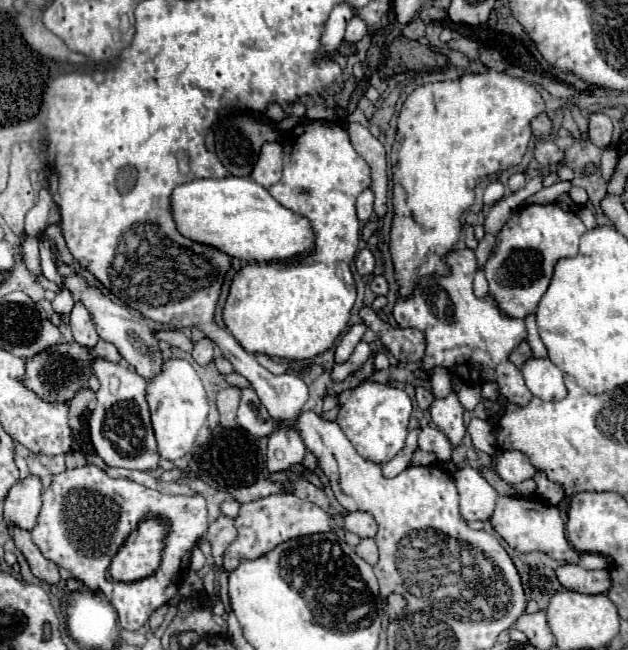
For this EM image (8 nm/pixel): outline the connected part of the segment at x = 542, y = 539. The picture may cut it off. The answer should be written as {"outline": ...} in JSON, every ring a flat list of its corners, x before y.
{"outline":[[504,496,496,502,496,510,490,518,492,528,518,552,546,552,548,556,554,556,556,560,564,562,578,562,578,552,568,544,566,540,566,524,562,520,562,514,556,506,544,502,538,496,532,498,520,498,520,496]]}

